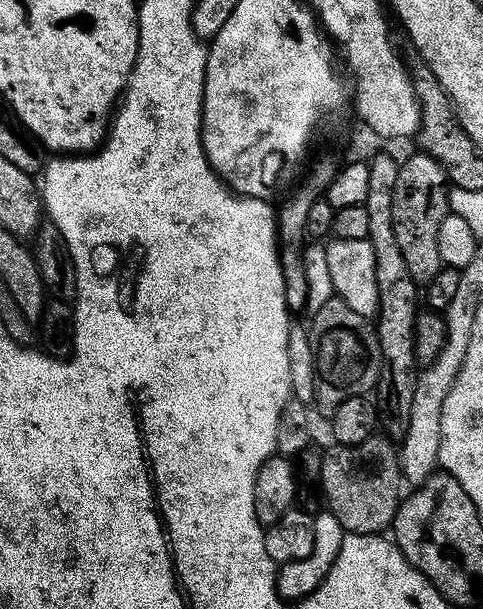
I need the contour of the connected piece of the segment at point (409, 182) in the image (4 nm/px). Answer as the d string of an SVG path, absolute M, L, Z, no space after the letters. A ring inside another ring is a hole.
M419 150L400 165L398 178L394 182L394 238L398 238L398 250L402 250L402 258L406 258L406 270L410 270L410 278L420 286L427 286L442 267L438 258L438 226L442 226L442 218L446 218L450 211L449 187L444 167Z

